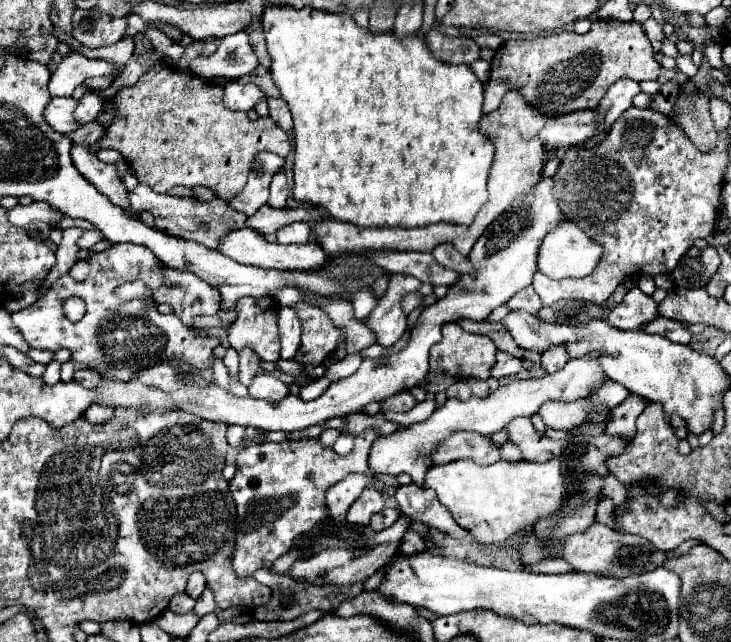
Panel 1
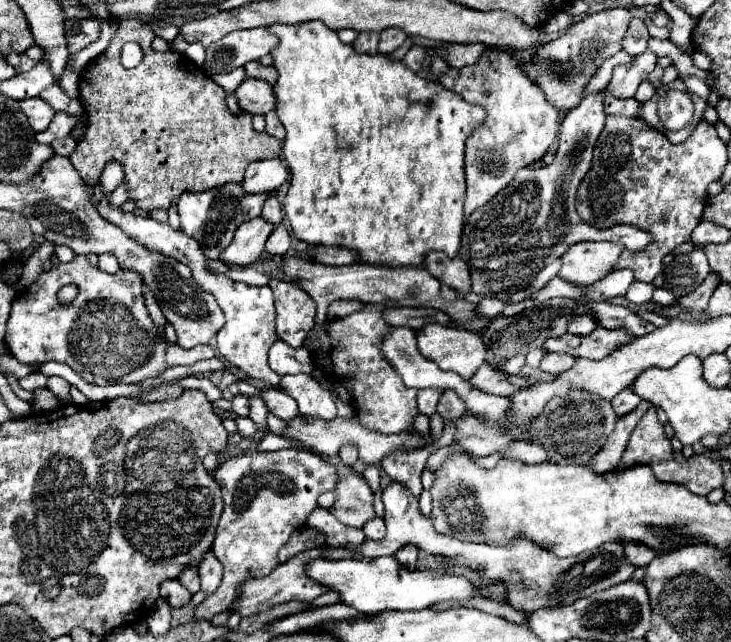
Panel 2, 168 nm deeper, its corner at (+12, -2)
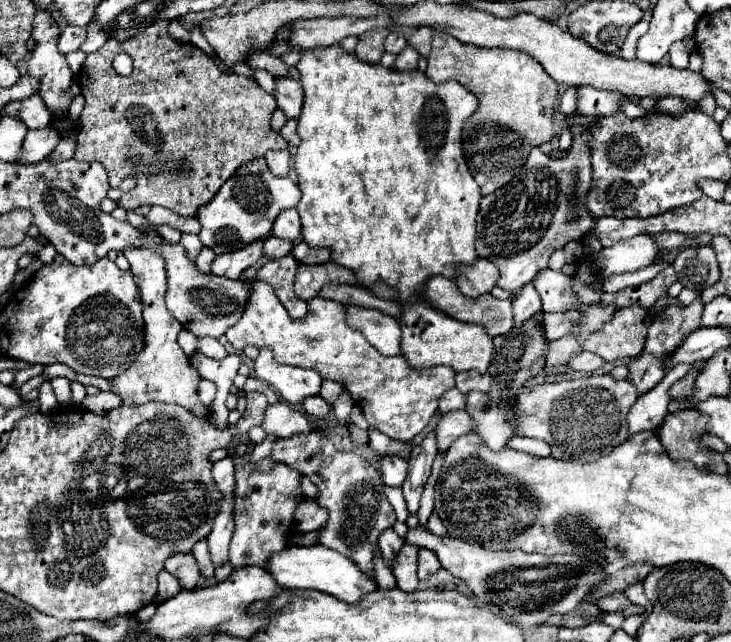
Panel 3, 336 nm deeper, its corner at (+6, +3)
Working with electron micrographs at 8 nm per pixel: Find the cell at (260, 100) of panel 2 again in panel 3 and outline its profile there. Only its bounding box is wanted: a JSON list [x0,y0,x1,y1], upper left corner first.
[274,76,302,118]

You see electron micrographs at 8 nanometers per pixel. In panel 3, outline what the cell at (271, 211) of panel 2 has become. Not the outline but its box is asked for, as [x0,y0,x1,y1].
[272,208,300,240]

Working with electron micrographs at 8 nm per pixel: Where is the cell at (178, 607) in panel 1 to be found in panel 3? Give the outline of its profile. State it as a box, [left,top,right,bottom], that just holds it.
[166,554,200,590]

